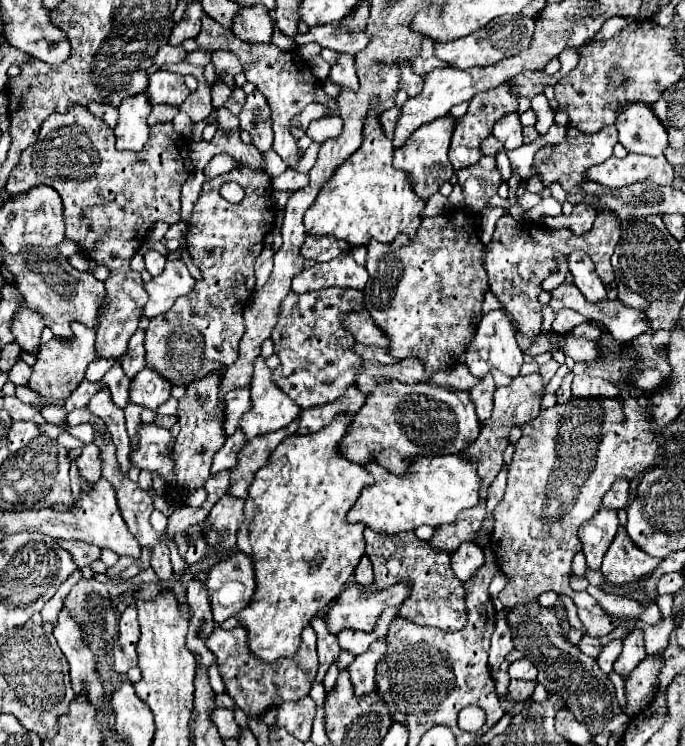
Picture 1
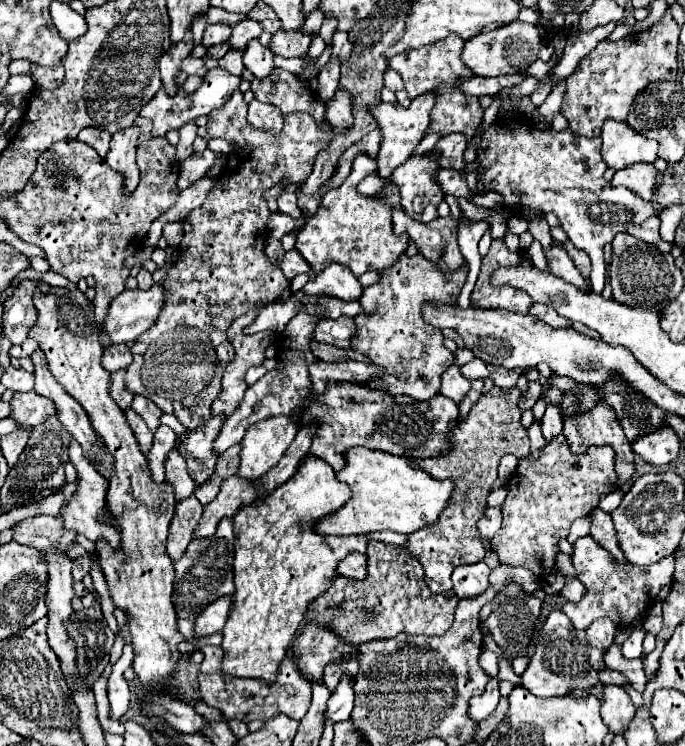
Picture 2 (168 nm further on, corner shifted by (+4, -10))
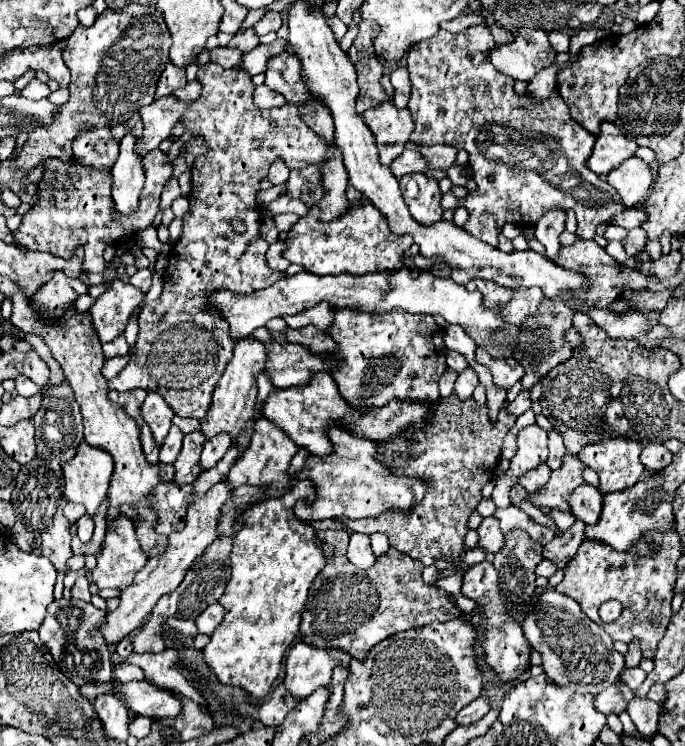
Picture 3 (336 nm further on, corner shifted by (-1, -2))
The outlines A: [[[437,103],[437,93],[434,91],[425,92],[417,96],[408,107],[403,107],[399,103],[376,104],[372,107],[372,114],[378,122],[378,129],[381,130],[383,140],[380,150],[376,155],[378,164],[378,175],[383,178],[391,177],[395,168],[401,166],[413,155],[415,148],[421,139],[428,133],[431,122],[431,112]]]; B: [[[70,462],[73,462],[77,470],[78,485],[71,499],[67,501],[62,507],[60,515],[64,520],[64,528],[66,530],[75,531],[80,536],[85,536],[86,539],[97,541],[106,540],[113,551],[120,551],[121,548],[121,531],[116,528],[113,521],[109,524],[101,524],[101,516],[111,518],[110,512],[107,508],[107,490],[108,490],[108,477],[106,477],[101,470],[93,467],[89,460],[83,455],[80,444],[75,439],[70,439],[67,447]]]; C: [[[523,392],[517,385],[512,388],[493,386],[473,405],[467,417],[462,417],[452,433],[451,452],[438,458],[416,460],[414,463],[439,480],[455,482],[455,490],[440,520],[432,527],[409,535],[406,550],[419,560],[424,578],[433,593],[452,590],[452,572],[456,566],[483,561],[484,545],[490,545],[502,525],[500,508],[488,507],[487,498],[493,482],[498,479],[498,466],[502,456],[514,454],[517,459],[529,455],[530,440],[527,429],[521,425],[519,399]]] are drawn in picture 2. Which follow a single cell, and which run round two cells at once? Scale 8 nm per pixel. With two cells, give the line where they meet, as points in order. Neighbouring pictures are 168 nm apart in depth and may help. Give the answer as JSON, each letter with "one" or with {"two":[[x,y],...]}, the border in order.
{"A":"one","B":"one","C":{"two":[[487,506],[476,522],[477,534],[484,544]]}}

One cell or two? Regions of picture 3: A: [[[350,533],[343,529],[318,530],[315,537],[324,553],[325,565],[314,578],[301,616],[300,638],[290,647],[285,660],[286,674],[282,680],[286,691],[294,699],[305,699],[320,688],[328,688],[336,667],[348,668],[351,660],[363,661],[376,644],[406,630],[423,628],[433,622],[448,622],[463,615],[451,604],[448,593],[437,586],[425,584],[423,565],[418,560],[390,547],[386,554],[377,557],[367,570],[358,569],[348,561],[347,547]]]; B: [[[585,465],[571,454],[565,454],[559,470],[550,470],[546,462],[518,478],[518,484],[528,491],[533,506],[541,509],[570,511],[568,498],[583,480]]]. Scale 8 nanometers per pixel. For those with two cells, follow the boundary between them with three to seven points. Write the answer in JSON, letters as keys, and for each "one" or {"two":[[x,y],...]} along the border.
{"A":{"two":[[298,639],[311,646],[323,649],[343,650],[352,659]]},"B":{"two":[[552,471],[548,477],[549,479],[540,490],[528,493]]}}

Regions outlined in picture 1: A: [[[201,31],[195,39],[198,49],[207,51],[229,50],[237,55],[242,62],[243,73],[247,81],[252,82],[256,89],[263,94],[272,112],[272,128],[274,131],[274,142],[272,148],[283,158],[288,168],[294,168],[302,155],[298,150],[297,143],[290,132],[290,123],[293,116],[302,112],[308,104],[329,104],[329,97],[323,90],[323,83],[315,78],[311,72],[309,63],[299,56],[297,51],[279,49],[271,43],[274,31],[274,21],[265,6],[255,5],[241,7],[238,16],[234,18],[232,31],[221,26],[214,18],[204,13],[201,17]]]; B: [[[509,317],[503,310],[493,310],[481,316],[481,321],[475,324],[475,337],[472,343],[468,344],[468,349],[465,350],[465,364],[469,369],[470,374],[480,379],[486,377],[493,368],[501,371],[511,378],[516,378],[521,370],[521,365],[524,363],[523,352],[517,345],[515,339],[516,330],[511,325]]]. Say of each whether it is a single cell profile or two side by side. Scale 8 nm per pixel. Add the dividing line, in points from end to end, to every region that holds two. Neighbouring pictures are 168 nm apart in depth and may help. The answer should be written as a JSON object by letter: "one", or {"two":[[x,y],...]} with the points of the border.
{"A":{"two":[[232,30],[243,41],[254,44],[270,43]]},"B":"one"}

